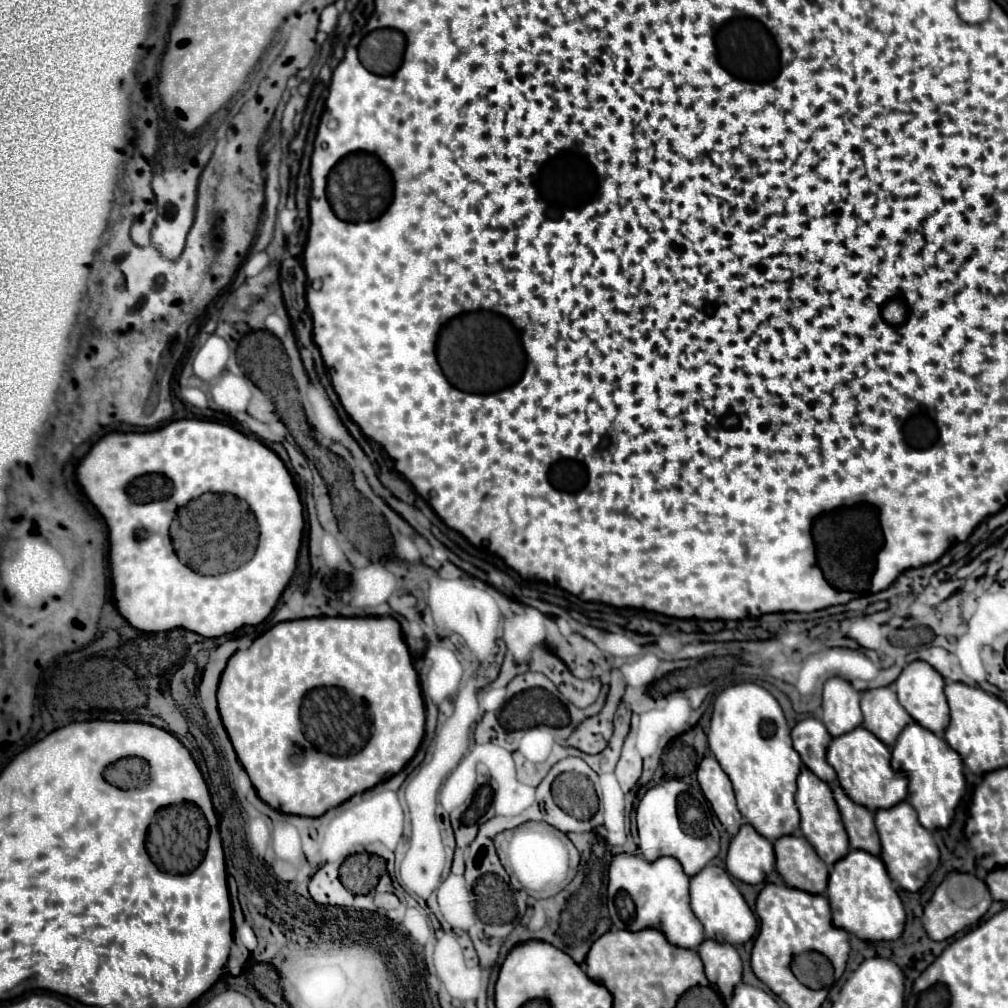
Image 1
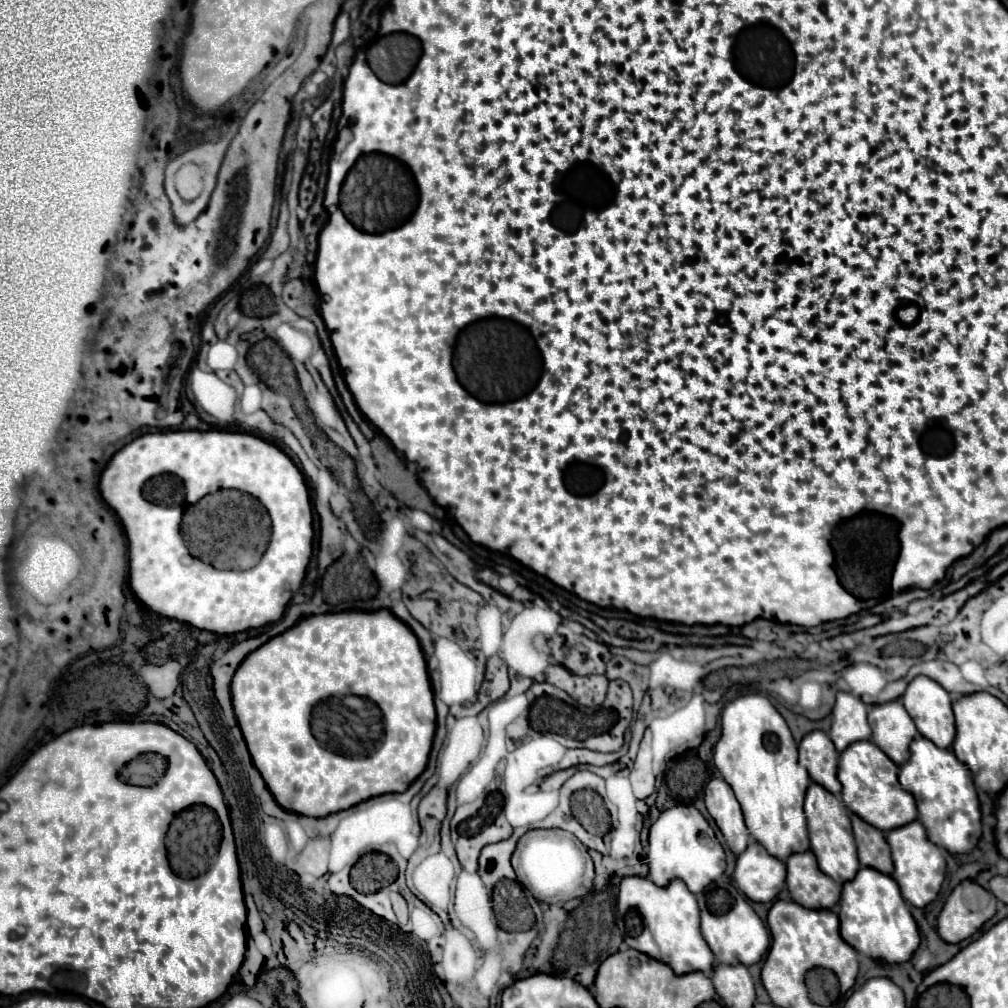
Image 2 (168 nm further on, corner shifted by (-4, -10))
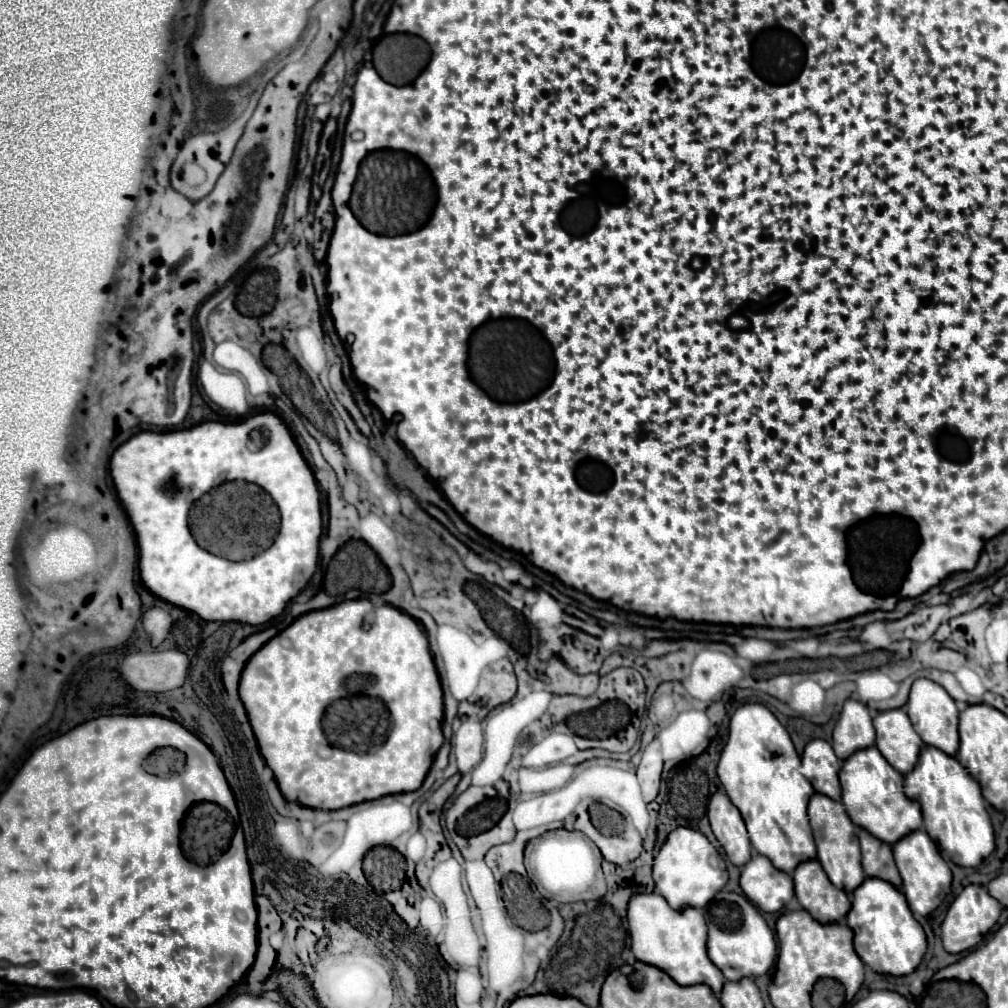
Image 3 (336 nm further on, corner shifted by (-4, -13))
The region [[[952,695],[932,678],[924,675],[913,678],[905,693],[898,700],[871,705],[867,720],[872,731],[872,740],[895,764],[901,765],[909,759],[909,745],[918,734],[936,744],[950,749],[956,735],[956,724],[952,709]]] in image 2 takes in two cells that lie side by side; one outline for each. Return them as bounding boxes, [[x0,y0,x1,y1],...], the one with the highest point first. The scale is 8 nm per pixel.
[[900,675,956,749],[867,699,918,764]]

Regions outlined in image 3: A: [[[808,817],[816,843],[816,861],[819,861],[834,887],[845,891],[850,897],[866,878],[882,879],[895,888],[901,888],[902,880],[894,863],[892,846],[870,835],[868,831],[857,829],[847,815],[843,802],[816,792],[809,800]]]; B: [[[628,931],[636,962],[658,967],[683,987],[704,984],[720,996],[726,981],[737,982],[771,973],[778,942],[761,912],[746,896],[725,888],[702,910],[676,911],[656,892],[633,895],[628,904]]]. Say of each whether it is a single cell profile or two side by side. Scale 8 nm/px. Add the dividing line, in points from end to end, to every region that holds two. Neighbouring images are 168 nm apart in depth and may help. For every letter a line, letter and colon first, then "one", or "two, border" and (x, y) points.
A: two, border (859, 829), (857, 838), (861, 852), (861, 868), (866, 877)
B: two, border (702, 910), (707, 928), (706, 949), (708, 958), (726, 980)

